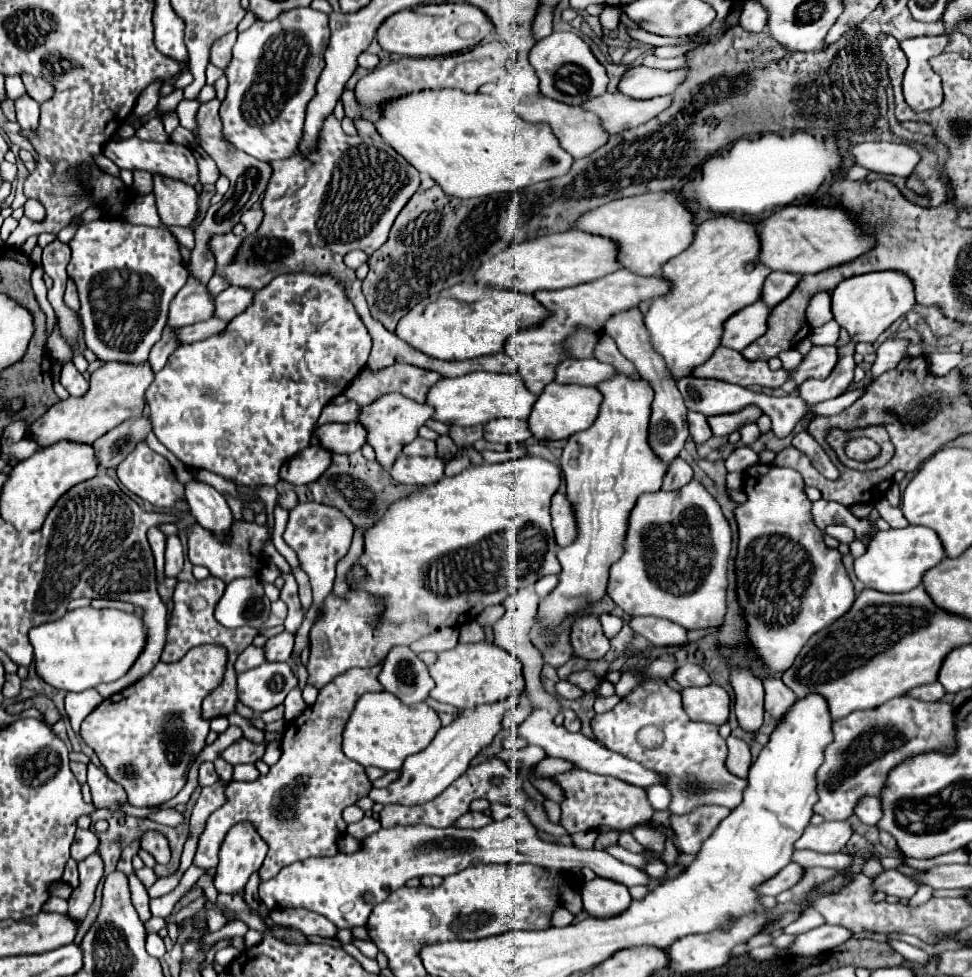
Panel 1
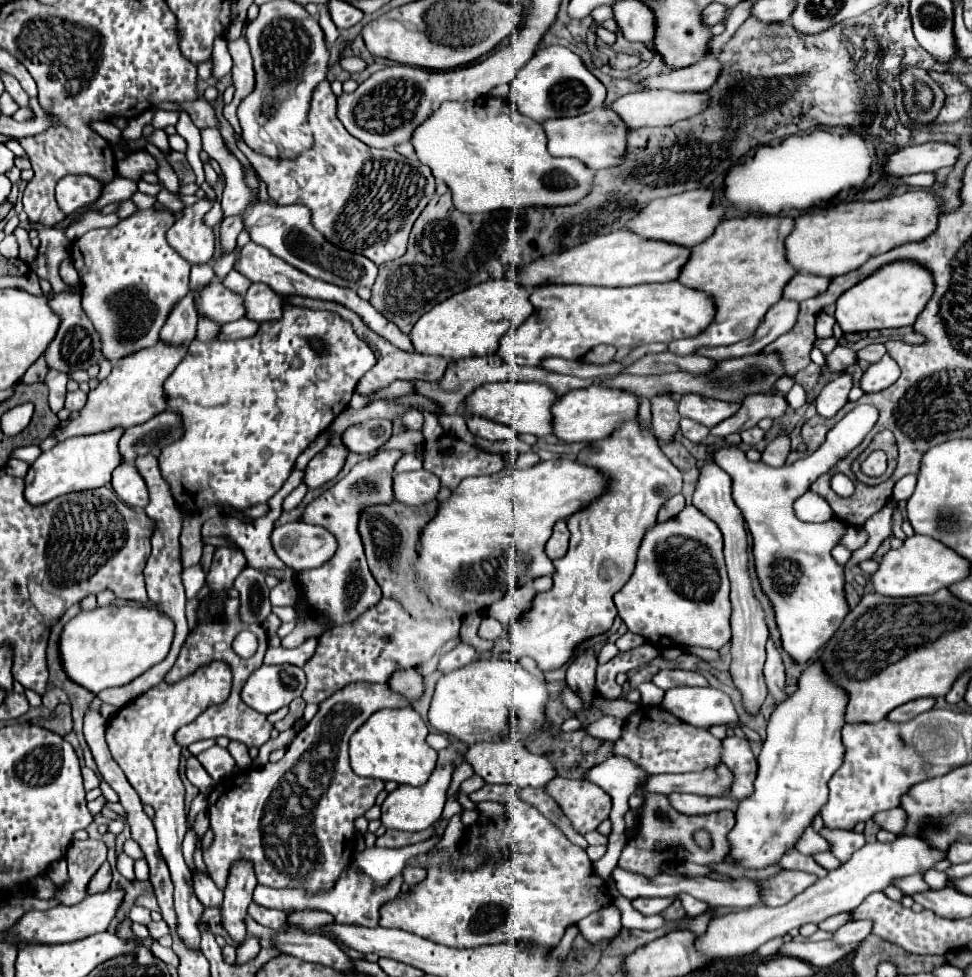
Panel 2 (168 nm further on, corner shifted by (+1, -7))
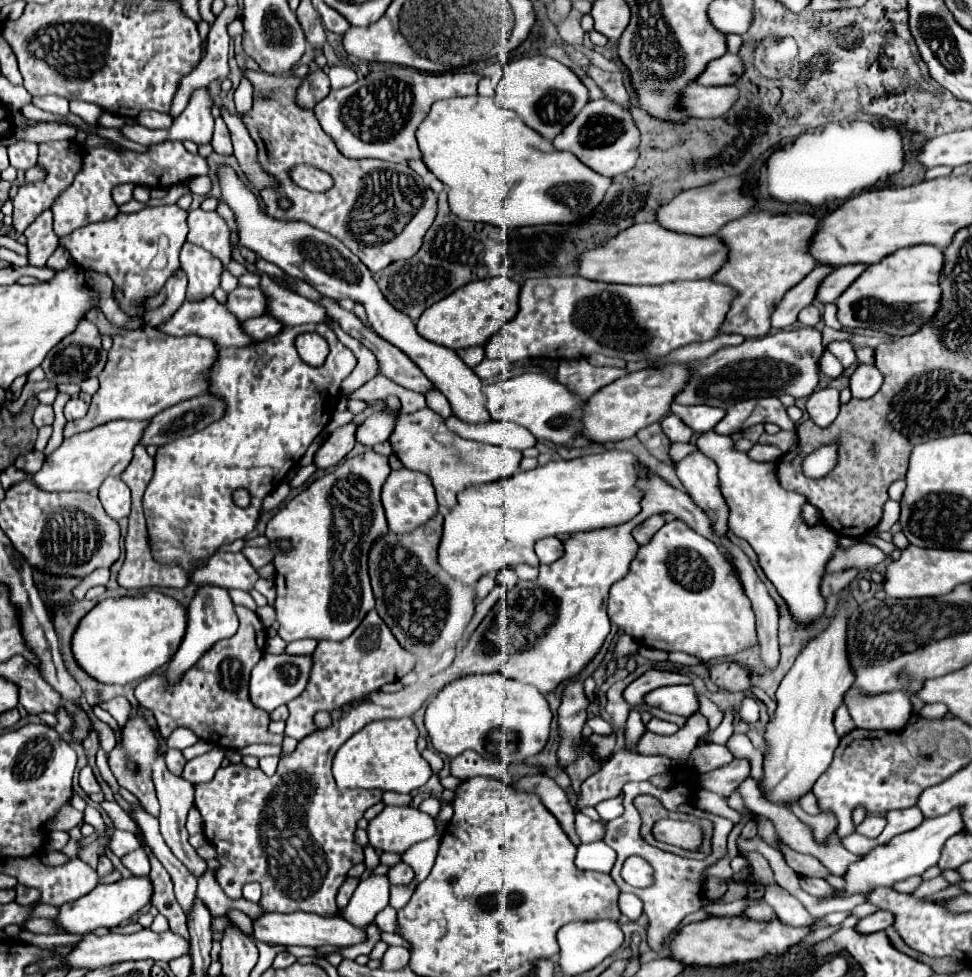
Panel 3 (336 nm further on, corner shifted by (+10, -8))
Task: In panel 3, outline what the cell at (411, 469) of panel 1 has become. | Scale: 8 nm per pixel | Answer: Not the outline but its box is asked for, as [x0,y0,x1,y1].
[381,468,437,534]

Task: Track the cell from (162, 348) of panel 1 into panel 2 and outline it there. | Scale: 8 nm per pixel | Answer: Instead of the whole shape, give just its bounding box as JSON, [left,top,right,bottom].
[160,291,196,343]

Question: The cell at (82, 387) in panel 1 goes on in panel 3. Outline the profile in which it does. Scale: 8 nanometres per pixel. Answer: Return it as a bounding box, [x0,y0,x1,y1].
[65,398,87,420]

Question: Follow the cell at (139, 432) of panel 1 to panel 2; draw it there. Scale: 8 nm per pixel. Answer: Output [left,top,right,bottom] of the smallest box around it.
[122,411,184,463]

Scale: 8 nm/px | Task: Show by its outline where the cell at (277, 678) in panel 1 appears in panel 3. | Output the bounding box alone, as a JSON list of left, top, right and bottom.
[249,654,311,712]

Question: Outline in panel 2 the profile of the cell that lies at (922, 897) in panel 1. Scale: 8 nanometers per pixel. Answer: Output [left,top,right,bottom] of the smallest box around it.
[924,869,948,889]

